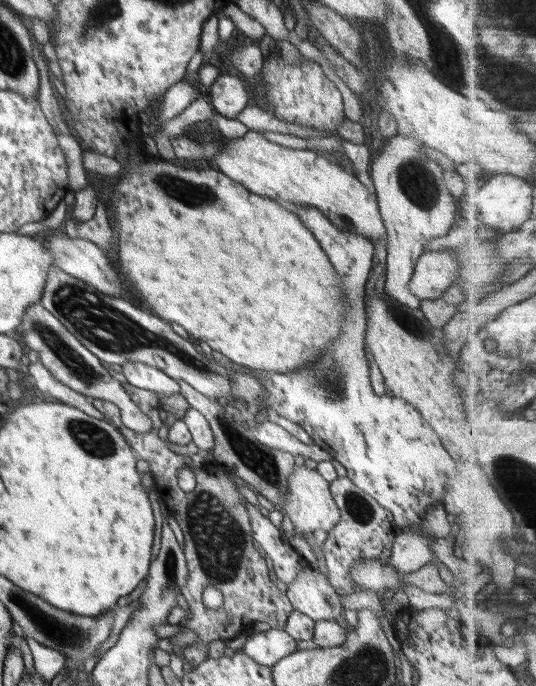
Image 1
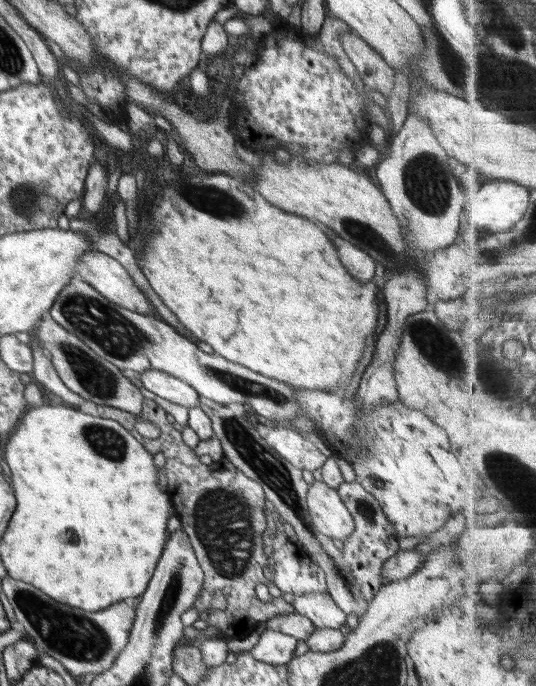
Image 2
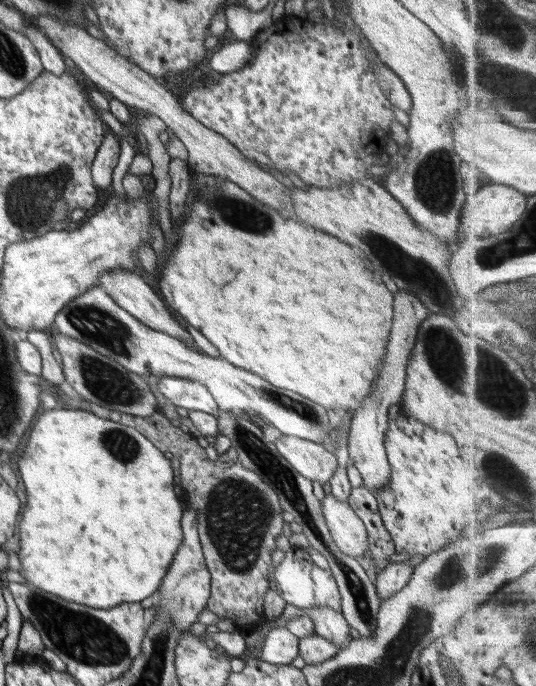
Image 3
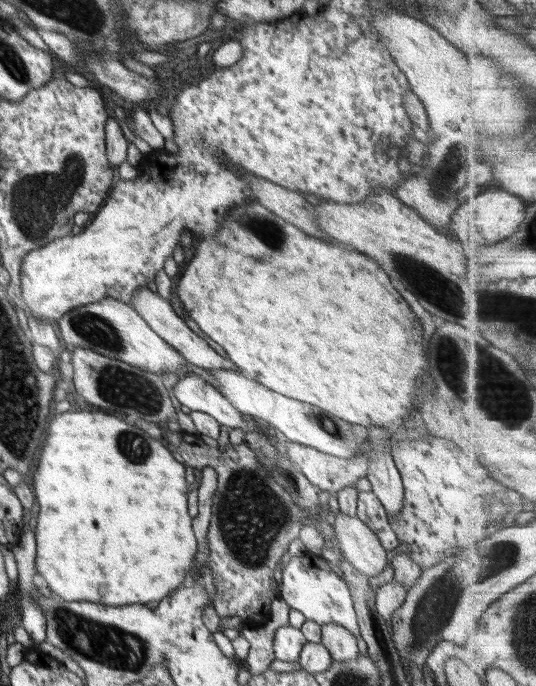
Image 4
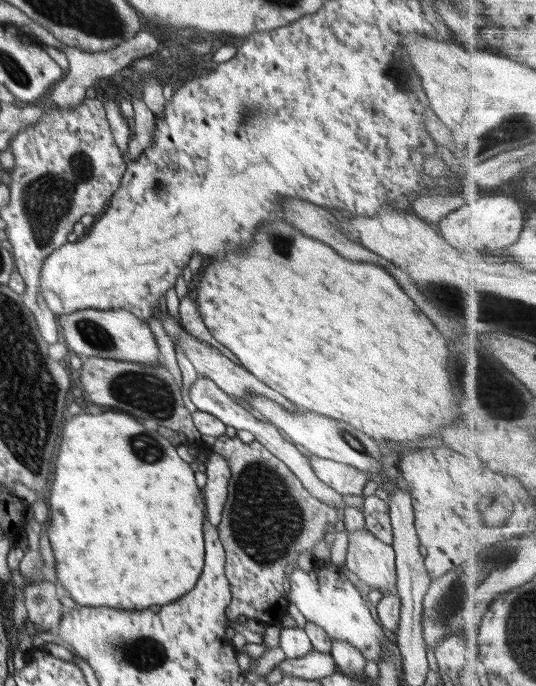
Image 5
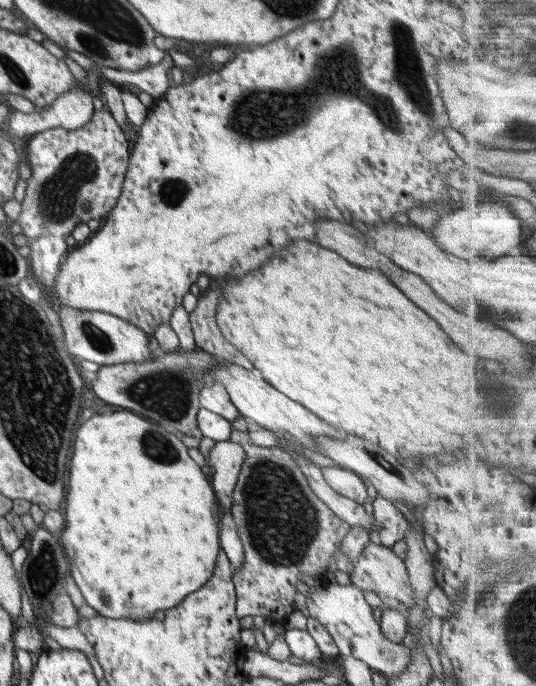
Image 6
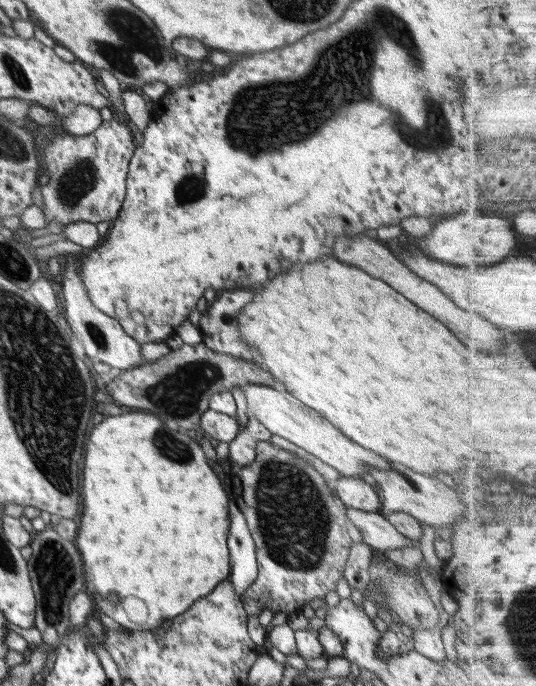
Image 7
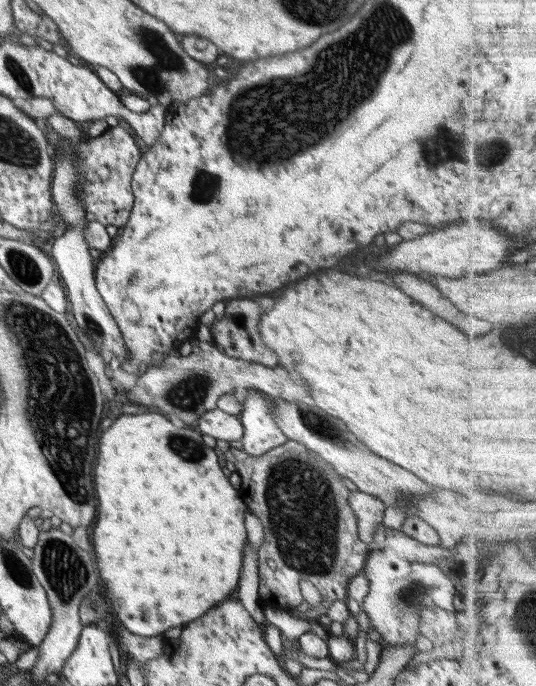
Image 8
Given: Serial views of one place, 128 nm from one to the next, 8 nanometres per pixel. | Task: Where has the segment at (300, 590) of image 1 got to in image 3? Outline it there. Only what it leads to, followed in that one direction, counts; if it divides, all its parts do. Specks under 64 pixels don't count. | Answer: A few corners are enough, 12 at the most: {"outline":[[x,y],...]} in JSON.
{"outline":[[288,604],[284,616],[308,615],[315,634],[339,648],[350,642],[341,612],[326,606],[303,610]]}

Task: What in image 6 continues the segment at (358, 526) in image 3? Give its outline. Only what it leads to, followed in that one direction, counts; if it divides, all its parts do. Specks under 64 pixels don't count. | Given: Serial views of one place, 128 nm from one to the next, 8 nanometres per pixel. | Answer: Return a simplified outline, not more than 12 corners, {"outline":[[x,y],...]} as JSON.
{"outline":[[364,545],[349,576],[387,608],[415,606],[394,546]]}

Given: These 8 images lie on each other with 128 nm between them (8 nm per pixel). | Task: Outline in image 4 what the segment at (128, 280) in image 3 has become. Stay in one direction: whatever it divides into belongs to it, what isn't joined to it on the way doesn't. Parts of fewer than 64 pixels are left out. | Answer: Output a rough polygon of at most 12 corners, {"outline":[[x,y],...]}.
{"outline":[[138,287],[129,304],[190,364],[238,368],[180,318],[168,299]]}

